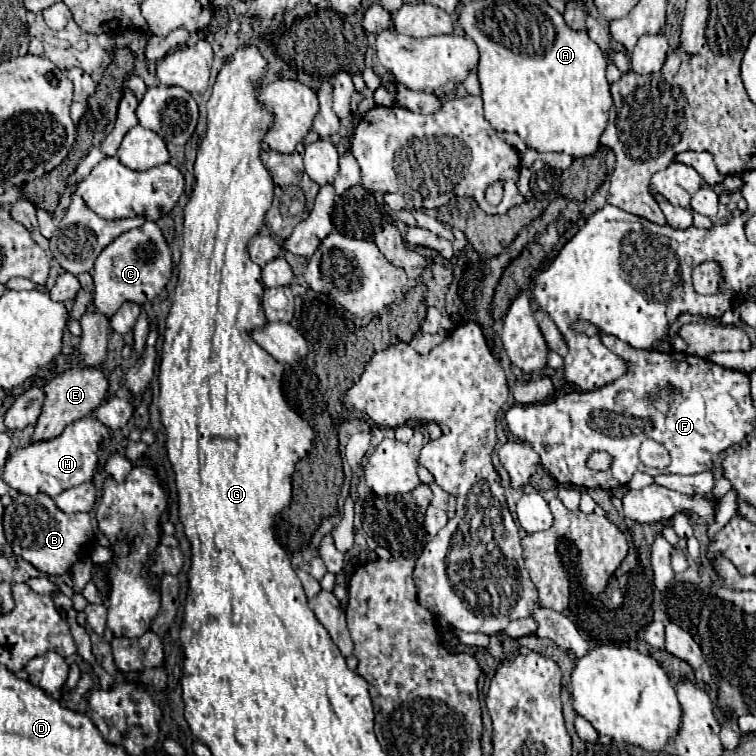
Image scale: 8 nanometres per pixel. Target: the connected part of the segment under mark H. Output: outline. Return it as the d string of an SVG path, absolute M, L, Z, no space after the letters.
M85 416L81 420L71 422L63 430L63 434L53 440L29 444L27 448L15 450L3 468L3 478L11 488L19 490L21 494L33 496L37 492L45 492L51 498L55 498L63 490L79 486L93 478L107 438L109 438L107 426L101 424L95 416Z

